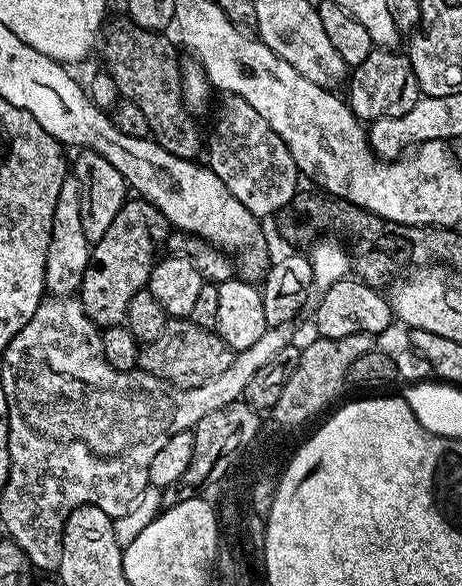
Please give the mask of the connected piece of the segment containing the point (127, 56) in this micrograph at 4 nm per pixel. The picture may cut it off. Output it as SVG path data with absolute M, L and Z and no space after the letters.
M121 20L111 27L110 34L108 29L100 41L105 72L112 75L119 94L140 107L150 129L149 136L156 144L177 157L197 158L201 149L203 152L204 137L198 134L199 122L182 102L179 46L173 40L170 42L165 32L147 33L133 21Z

